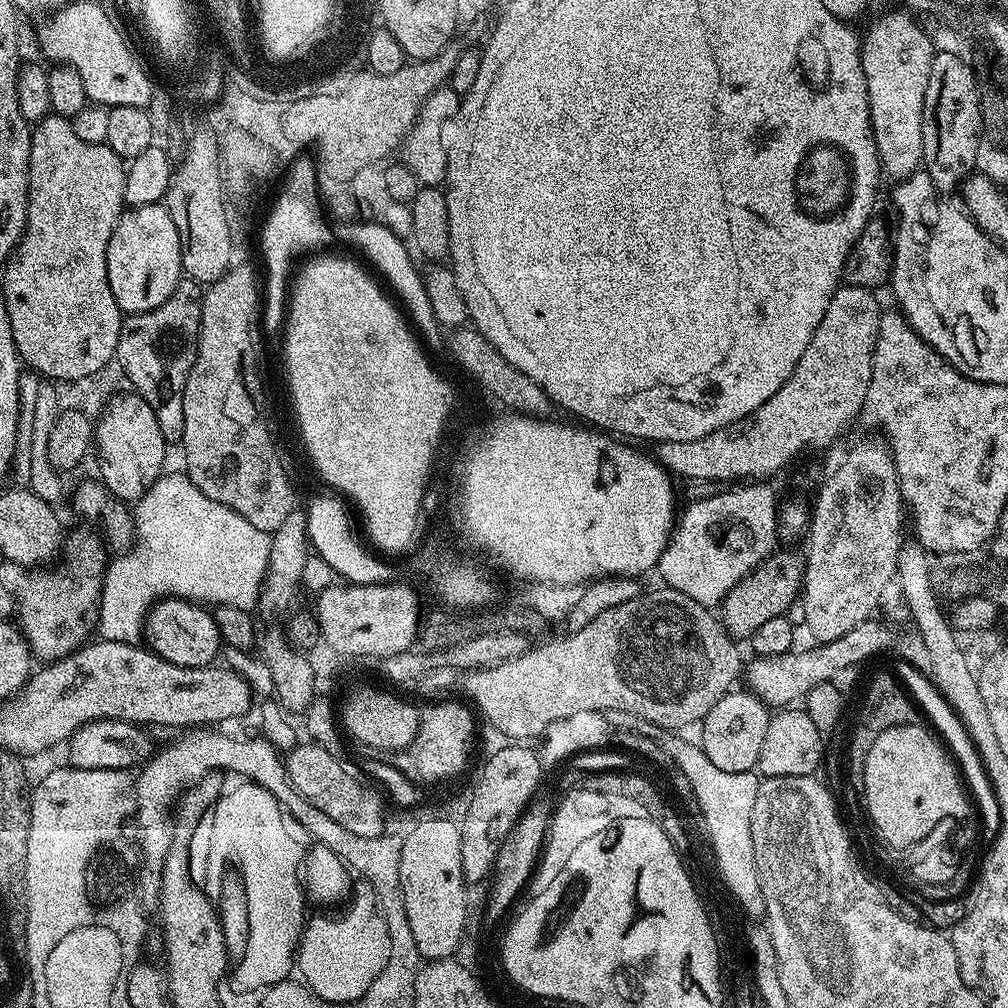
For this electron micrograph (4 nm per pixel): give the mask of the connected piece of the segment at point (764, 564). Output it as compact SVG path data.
M776 550L762 561L752 572L737 582L725 594L718 608L719 619L724 630L733 638L749 638L758 626L764 625L770 618L785 615L792 603L797 603L804 582L804 567L801 557L792 552Z

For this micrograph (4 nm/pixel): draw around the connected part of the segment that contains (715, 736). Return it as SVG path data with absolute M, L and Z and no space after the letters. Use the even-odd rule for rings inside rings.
M731 690L704 716L698 743L703 748L706 758L719 766L721 770L731 772L750 772L756 768L758 754L762 750L762 741L766 739L766 726L770 708L749 690L737 692Z

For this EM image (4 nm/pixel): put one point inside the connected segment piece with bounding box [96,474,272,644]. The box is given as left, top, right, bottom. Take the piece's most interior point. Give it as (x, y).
(186, 546)

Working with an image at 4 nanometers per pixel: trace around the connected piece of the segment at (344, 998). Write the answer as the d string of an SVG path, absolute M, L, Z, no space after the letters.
M360 887L358 896L350 896L345 912L337 916L312 916L307 917L303 932L300 933L300 942L294 957L301 972L303 983L315 996L330 1002L333 1006L350 1006L354 1001L360 1000L374 986L374 978L382 974L382 966L386 966L386 958L390 958L390 938L385 935L384 924L376 916L373 908L372 892L368 887Z

